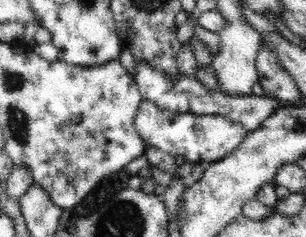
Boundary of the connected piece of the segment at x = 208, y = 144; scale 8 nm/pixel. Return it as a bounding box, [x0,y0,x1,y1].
[133,100,249,163]

